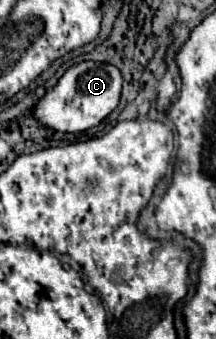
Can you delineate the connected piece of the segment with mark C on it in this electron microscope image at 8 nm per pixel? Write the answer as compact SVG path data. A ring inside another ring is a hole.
M80 62L64 72L58 84L46 92L46 96L38 102L34 116L46 128L58 132L83 132L97 126L118 106L122 92L122 74L112 64L96 64L96 62Z

